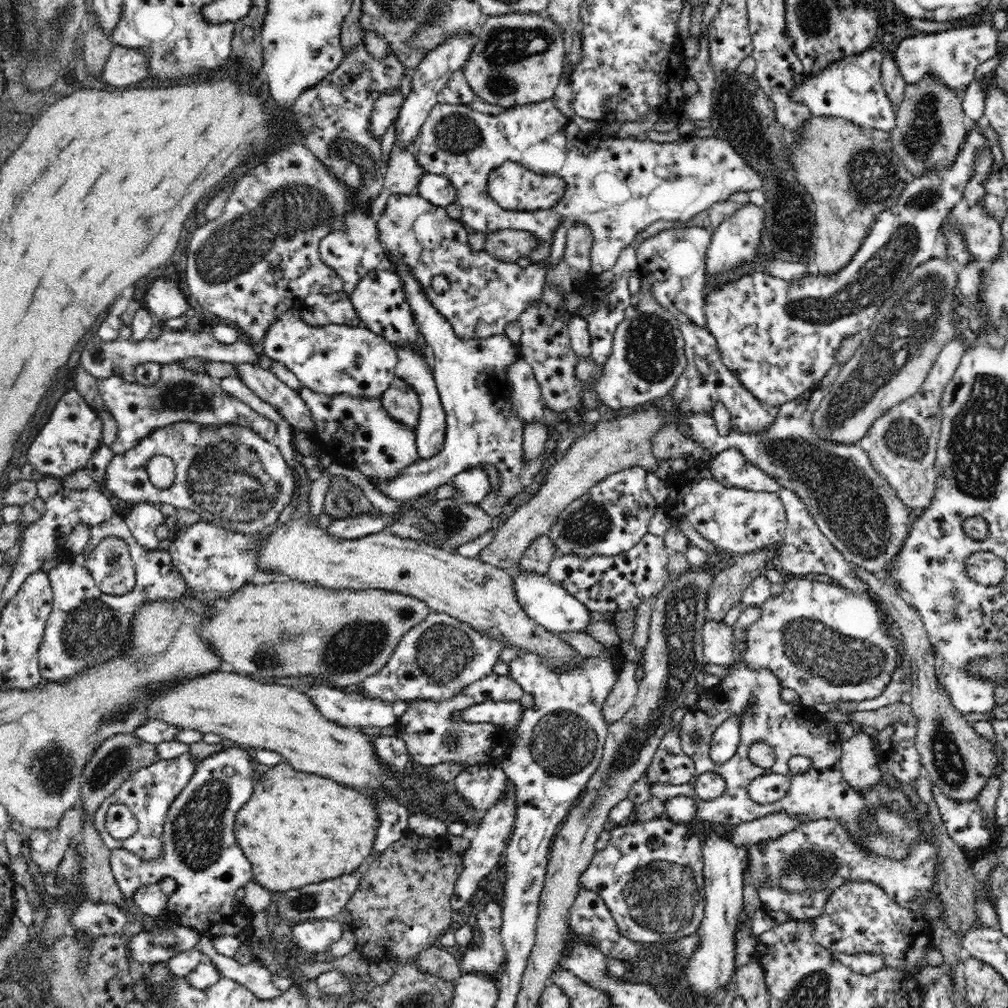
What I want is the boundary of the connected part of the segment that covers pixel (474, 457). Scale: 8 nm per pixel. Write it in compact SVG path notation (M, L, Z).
M390 255L395 264L396 276L400 277L405 300L412 307L416 328L433 354L432 371L441 403L447 416L447 437L443 449L430 461L416 461L408 465L402 477L396 478L387 488L392 500L412 500L426 491L448 485L464 470L476 469L482 464L494 464L502 476L502 486L498 496L508 502L520 494L542 468L542 458L522 466L522 430L524 420L515 411L512 403L512 382L508 379L510 366L520 360L518 344L505 334L489 335L488 338L463 338L455 333L434 303L427 298L426 291L415 273L406 263Z

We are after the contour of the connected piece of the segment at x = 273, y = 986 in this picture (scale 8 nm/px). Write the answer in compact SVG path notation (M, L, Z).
M202 936L195 944L195 950L202 952L205 961L212 963L222 977L239 982L262 1000L276 998L292 986L290 976L278 976L271 968L255 966L254 963L242 966L233 957L219 954L214 949L210 936Z

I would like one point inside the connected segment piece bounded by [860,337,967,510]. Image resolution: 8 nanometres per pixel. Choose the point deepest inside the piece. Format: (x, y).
(902, 447)

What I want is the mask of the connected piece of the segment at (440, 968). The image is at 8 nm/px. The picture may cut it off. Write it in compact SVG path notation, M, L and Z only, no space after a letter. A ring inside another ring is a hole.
M431 946L419 953L419 966L424 971L432 971L432 973L442 975L444 979L452 979L452 981L457 981L463 975L463 971L459 968L456 950Z

